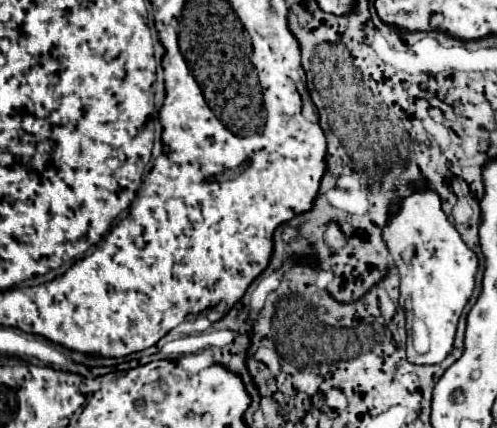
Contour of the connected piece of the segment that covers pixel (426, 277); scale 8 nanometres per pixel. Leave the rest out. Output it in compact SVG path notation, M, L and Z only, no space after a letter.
M427 185L403 199L399 211L389 219L383 237L401 277L399 305L407 315L407 359L415 365L437 365L453 351L461 311L475 287L477 255L463 243L441 211L439 195Z

